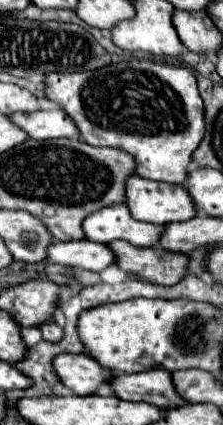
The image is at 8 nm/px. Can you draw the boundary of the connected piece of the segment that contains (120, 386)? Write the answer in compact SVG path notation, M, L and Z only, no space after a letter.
M150 369L128 375L112 375L108 381L114 395L126 401L144 401L156 407L176 407L186 401L180 399L166 369Z

